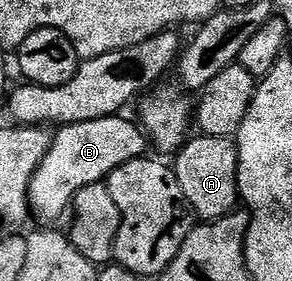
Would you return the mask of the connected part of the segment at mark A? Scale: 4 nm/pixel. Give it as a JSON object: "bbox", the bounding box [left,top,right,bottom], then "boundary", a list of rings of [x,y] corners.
{"bbox":[173,133,239,221],"boundary":[[[199,133],[188,138],[174,156],[173,170],[181,185],[181,193],[187,199],[187,206],[200,220],[210,221],[232,214],[236,210],[239,198],[239,149],[234,138],[222,139]]]}

